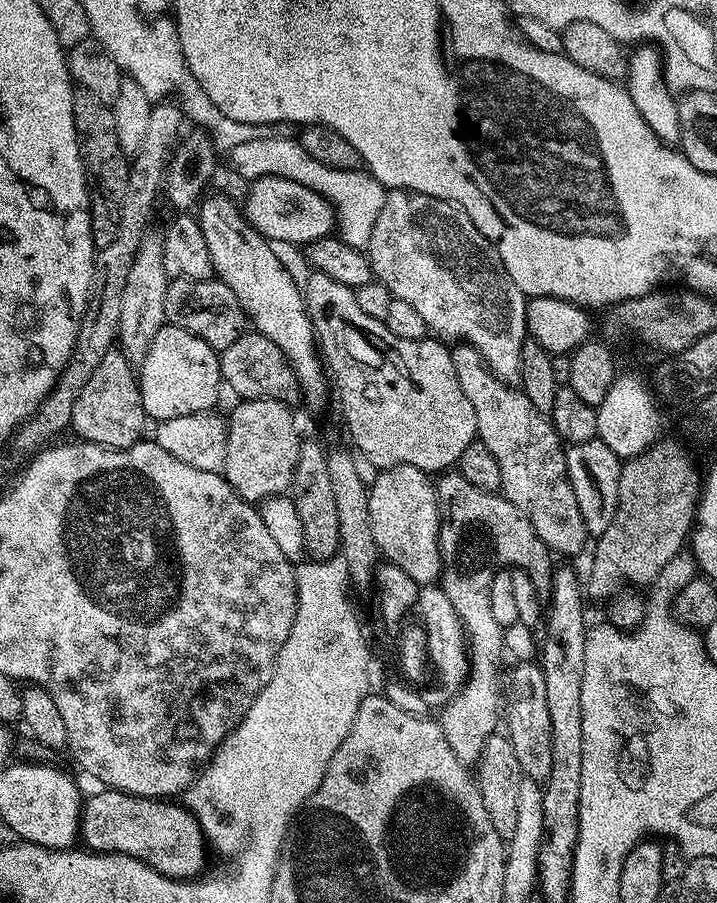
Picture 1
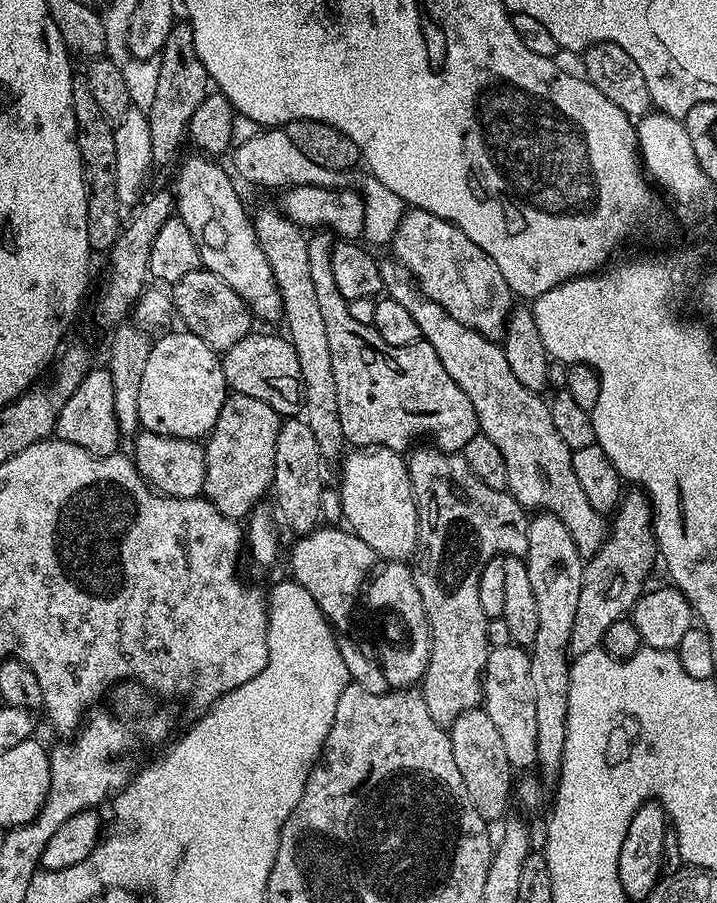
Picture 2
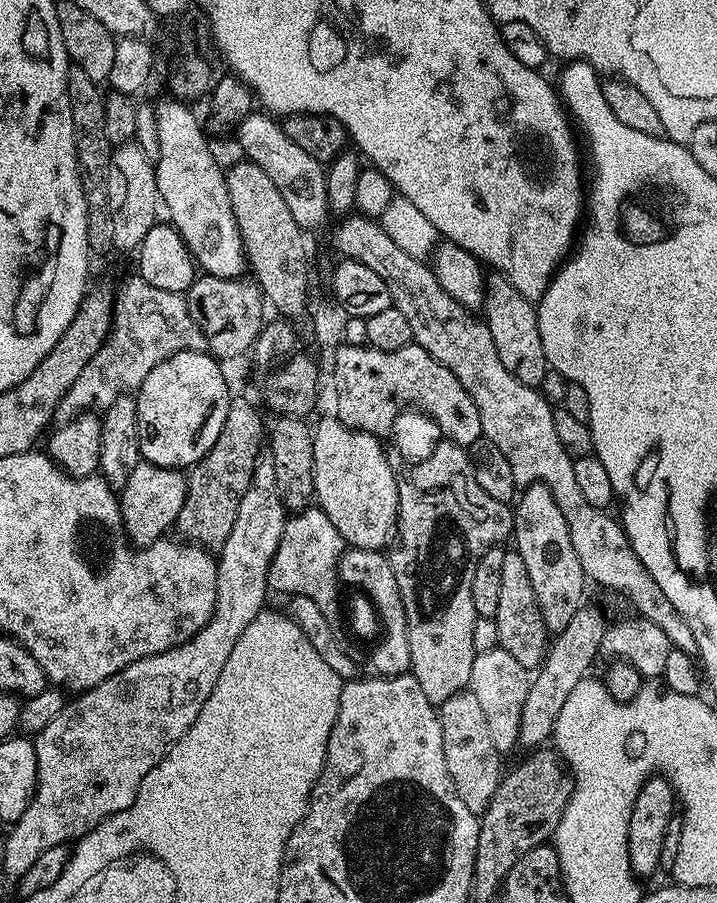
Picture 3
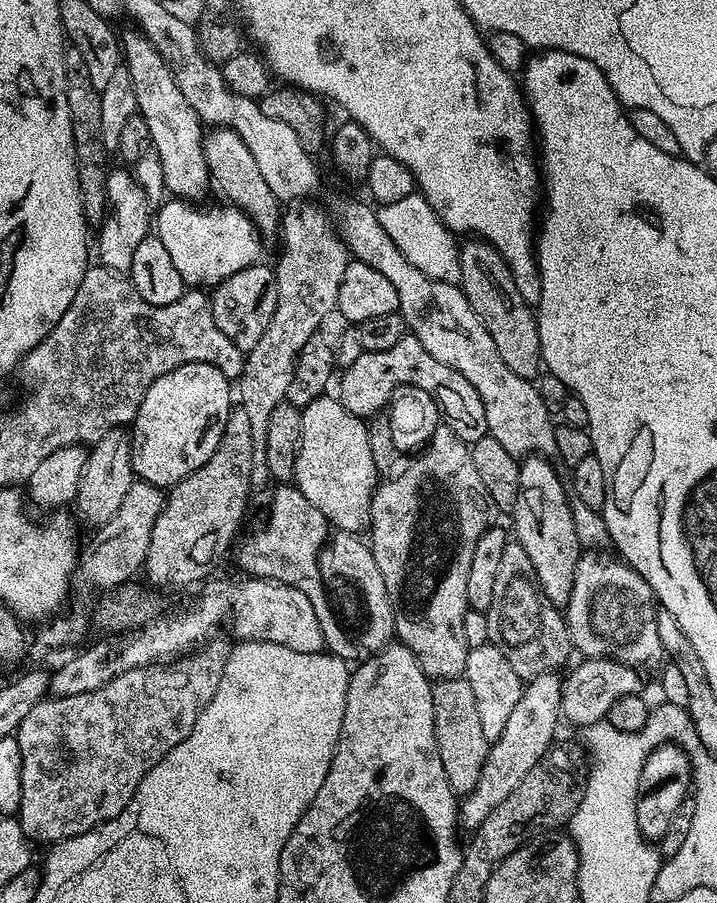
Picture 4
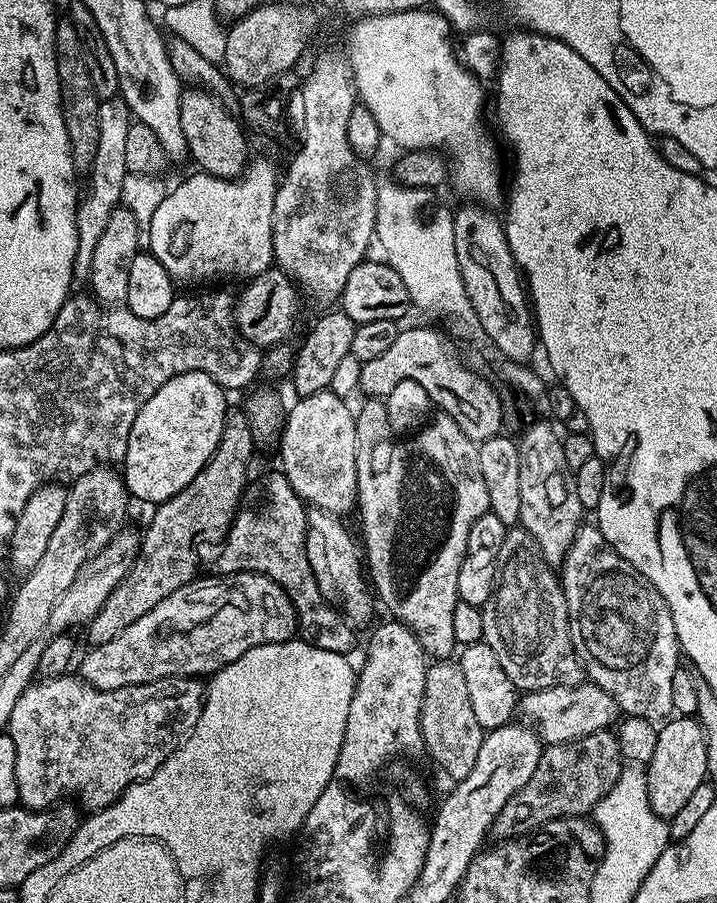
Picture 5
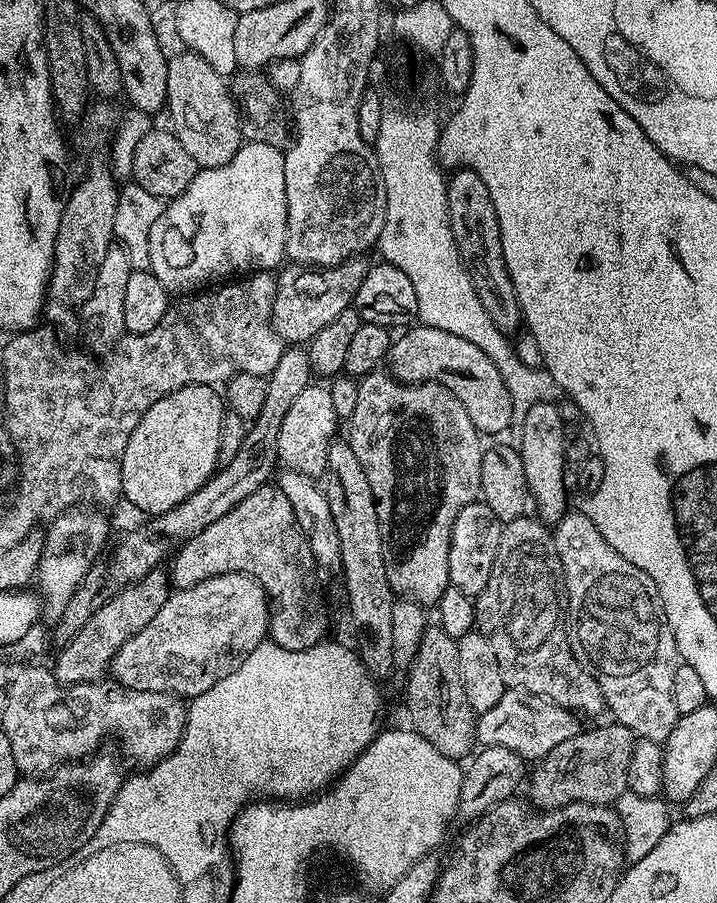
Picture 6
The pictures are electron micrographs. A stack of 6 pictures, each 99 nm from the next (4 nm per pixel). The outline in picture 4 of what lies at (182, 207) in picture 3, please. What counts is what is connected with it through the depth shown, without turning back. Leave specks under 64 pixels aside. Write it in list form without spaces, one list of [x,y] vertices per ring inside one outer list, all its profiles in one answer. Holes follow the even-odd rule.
[[[139,30],[131,31],[126,34],[123,33],[122,56],[126,61],[128,73],[132,78],[134,94],[136,95],[137,113],[146,122],[146,126],[150,126],[152,146],[162,162],[164,187],[173,197],[183,198],[189,202],[199,201],[201,199],[199,196],[203,194],[204,187],[207,186],[208,188],[210,184],[206,154],[203,153],[203,141],[206,133],[205,125],[198,118],[194,106],[190,106],[190,102],[186,102],[182,90],[178,90],[178,82],[174,82],[170,66],[166,66],[162,54],[158,54],[158,50],[154,50],[150,38],[146,38],[144,33]]]

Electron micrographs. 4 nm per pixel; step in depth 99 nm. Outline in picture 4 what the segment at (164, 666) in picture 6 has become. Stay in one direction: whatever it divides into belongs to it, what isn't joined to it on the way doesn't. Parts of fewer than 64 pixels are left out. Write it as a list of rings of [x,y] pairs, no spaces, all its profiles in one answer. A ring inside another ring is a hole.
[[[212,578],[203,585],[204,593],[196,600],[193,608],[180,612],[177,616],[157,615],[151,622],[143,625],[139,630],[133,631],[129,640],[120,644],[120,652],[108,656],[108,648],[104,644],[96,644],[77,656],[72,656],[60,669],[50,676],[50,692],[58,698],[70,698],[74,694],[86,694],[98,690],[102,685],[110,682],[116,676],[126,670],[141,668],[147,664],[168,662],[173,658],[186,656],[189,652],[195,652],[205,642],[213,639],[216,632],[223,626],[224,620],[232,619],[232,632],[237,641],[261,640],[278,646],[286,646],[290,650],[299,652],[323,652],[325,651],[322,638],[322,626],[318,626],[318,614],[314,614],[314,606],[310,606],[310,598],[302,594],[302,590],[294,590],[294,586],[276,584],[272,580],[257,580],[255,578],[240,578],[244,580],[216,580]]]

